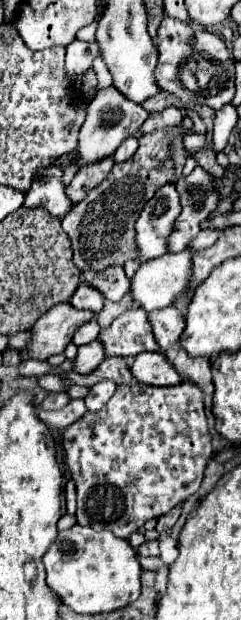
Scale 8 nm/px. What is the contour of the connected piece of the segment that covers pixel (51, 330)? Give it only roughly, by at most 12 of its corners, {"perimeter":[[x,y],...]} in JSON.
{"perimeter":[[68,302],[52,306],[32,326],[22,358],[62,354],[92,318]]}

